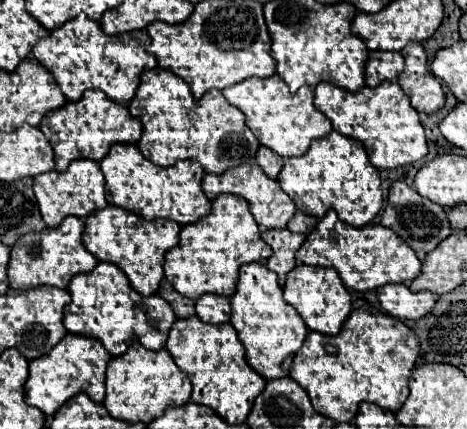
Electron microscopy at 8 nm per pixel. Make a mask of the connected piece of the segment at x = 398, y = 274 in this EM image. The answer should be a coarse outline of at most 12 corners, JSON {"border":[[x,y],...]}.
{"border":[[333,210],[295,258],[335,268],[367,292],[421,274],[419,258],[381,224],[353,228]]}

